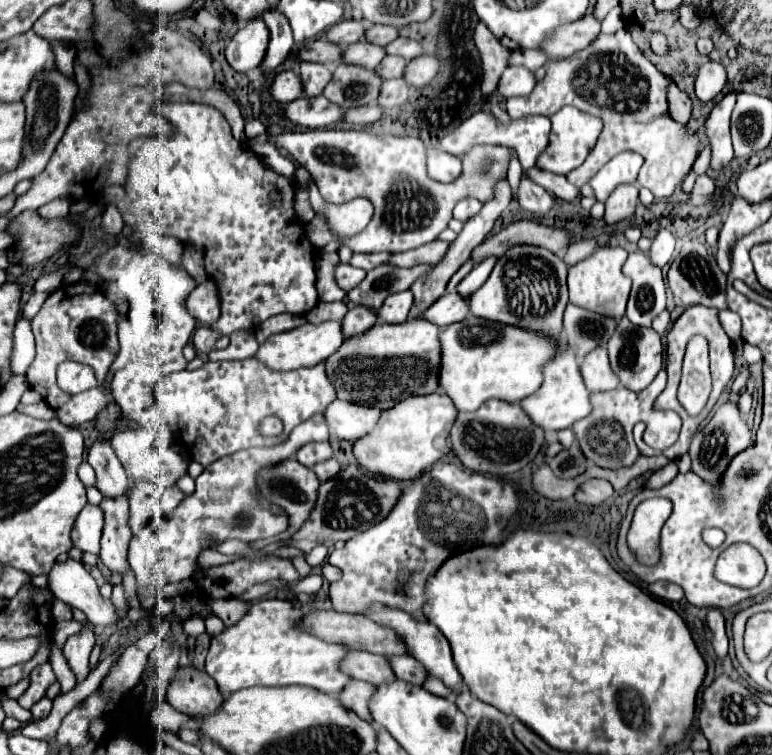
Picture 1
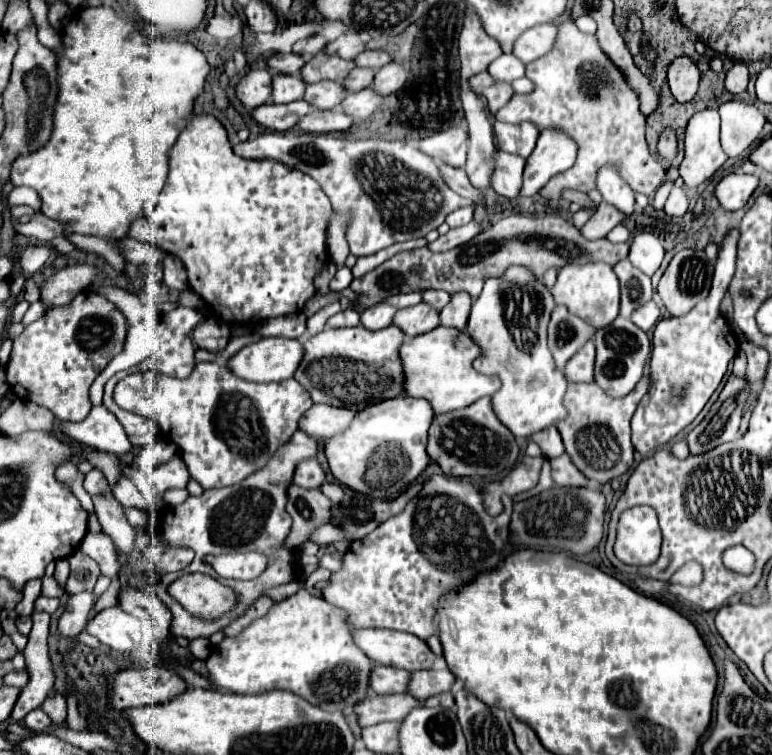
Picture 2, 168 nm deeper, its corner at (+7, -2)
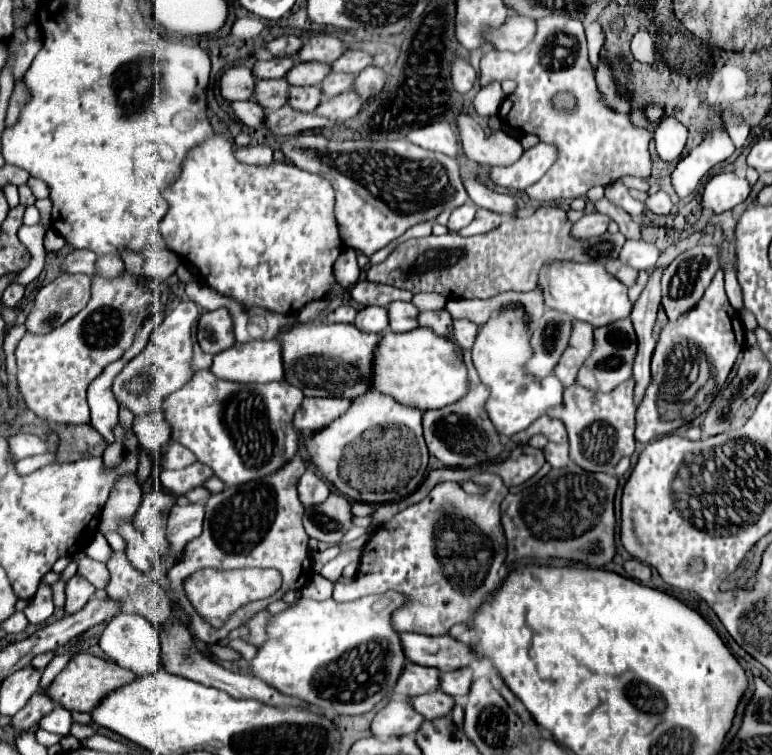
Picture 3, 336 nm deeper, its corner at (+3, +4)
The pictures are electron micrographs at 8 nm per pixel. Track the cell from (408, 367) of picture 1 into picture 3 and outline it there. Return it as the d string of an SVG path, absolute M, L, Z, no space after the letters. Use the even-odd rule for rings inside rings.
M299 322L291 330L281 332L281 356L285 364L285 382L301 388L305 396L357 398L369 390L373 352L379 334L367 334L353 324Z

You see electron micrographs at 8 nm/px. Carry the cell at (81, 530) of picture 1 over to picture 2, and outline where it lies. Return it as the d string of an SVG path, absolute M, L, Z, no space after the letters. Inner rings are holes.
M101 530L97 534L93 532L87 532L85 538L81 540L81 546L79 550L87 556L91 556L103 574L107 576L113 576L117 574L119 570L119 564L117 564L117 554L115 554L115 546L113 546L113 540Z

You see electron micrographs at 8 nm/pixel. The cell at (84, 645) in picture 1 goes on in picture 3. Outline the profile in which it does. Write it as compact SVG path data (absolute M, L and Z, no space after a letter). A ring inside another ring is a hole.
M75 574L73 578L67 580L65 584L65 596L67 596L67 602L65 602L65 614L73 614L77 610L81 610L95 594L95 588L79 574Z

